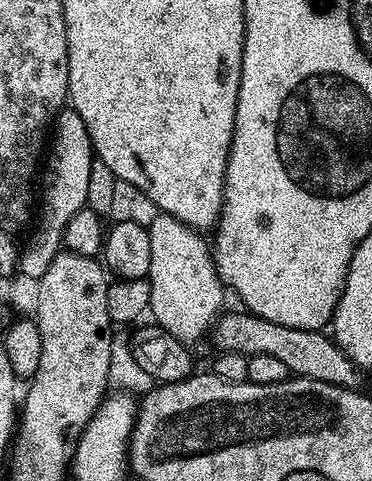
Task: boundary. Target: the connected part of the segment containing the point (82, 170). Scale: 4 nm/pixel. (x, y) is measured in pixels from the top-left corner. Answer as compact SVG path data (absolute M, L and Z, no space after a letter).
M70 107L61 109L60 114L56 116L54 122L54 132L50 137L50 148L46 153L46 165L48 161L48 178L44 181L44 198L38 201L38 220L35 222L36 230L28 237L28 242L23 242L20 251L19 272L25 273L31 279L38 279L46 275L46 267L50 267L56 254L61 252L64 244L64 228L74 215L78 215L80 209L85 208L87 203L87 192L89 190L90 169L94 160L90 135L86 131L86 123L82 123L82 115Z

